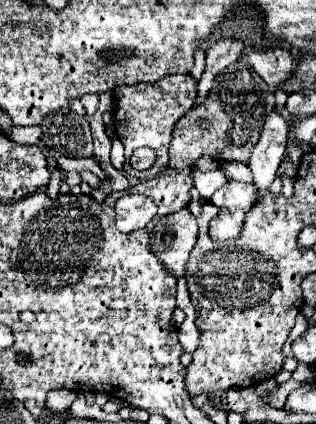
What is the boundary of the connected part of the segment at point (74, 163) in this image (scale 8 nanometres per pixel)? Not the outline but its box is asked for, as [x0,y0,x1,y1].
[56,156,104,180]

